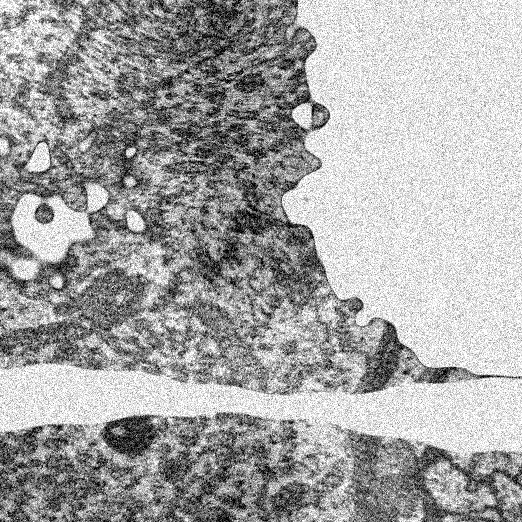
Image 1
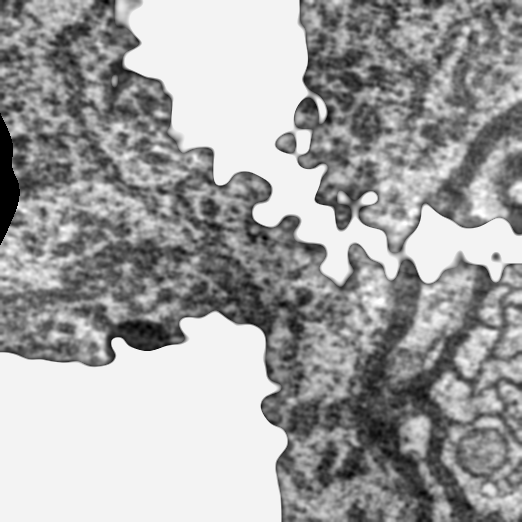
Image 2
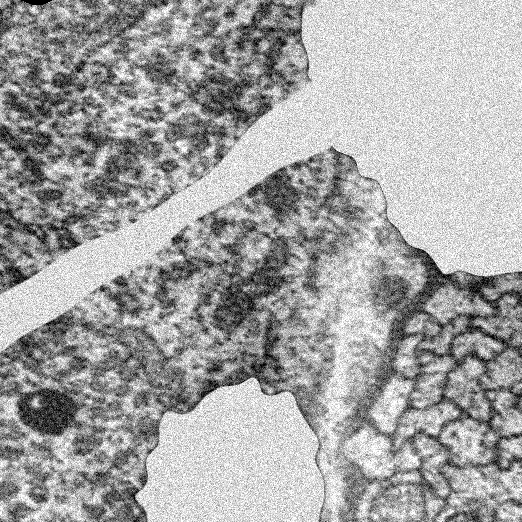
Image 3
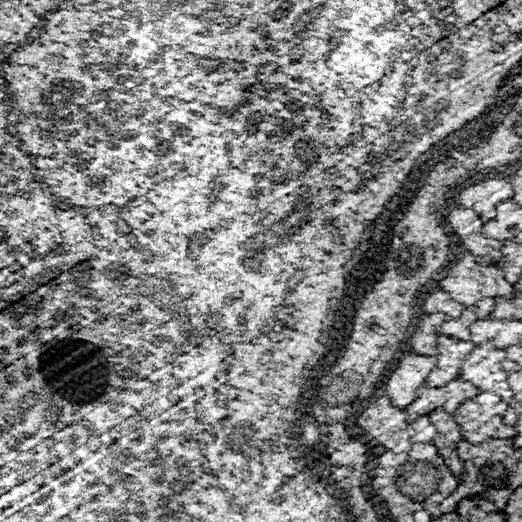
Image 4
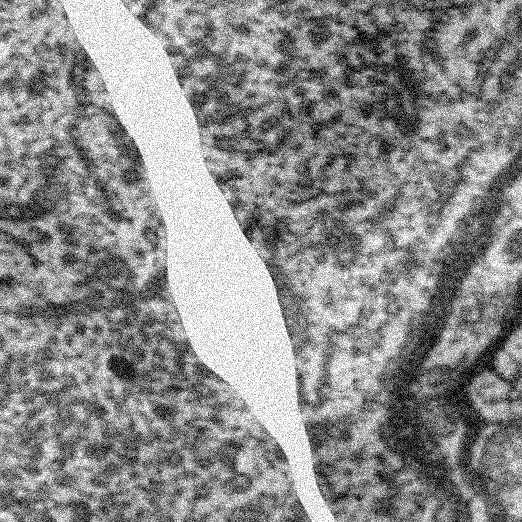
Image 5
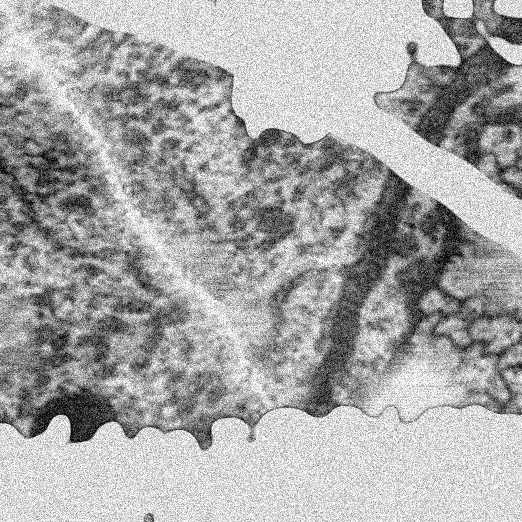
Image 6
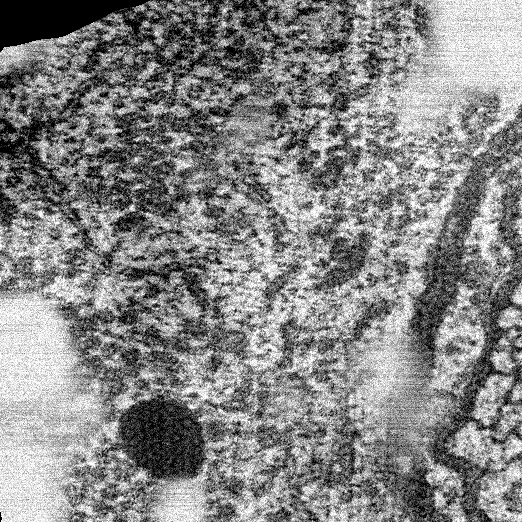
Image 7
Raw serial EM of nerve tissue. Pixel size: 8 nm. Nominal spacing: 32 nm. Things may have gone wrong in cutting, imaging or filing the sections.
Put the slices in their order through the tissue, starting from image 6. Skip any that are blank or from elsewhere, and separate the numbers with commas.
6, 7, 4, 2, 3, 1, 5

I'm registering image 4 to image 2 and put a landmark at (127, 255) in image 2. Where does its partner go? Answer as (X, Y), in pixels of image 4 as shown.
(64, 274)

